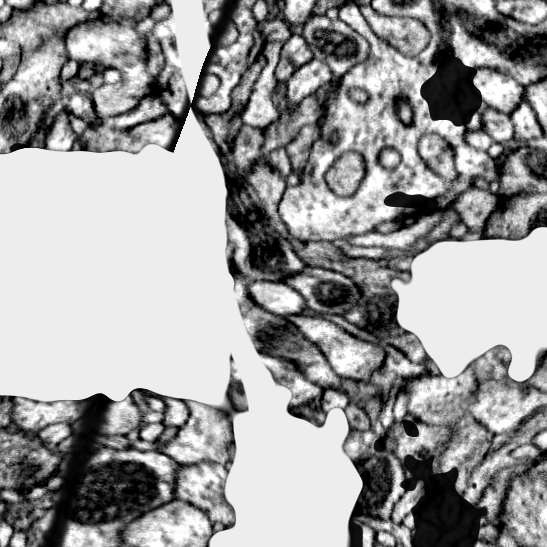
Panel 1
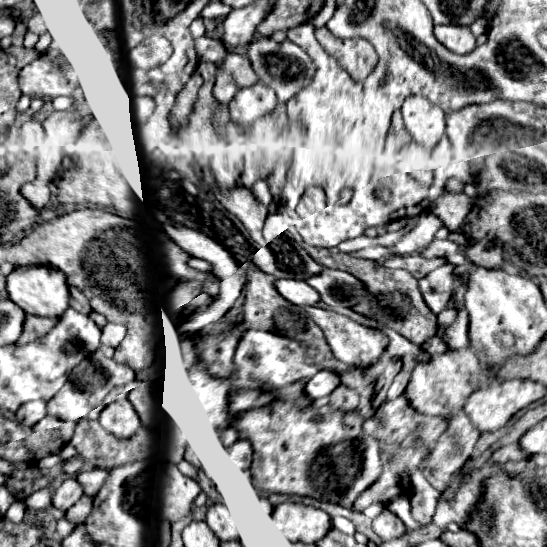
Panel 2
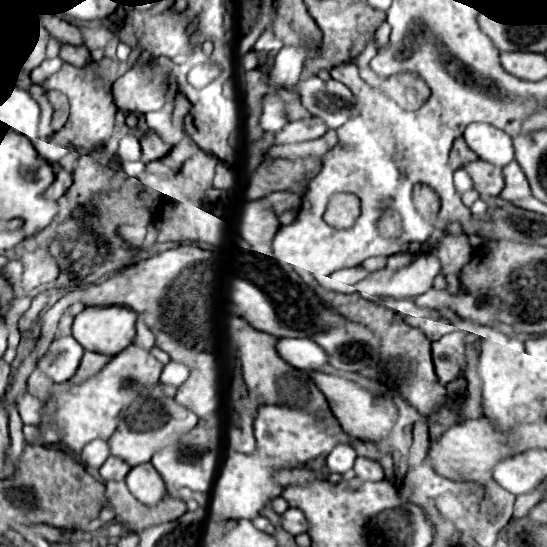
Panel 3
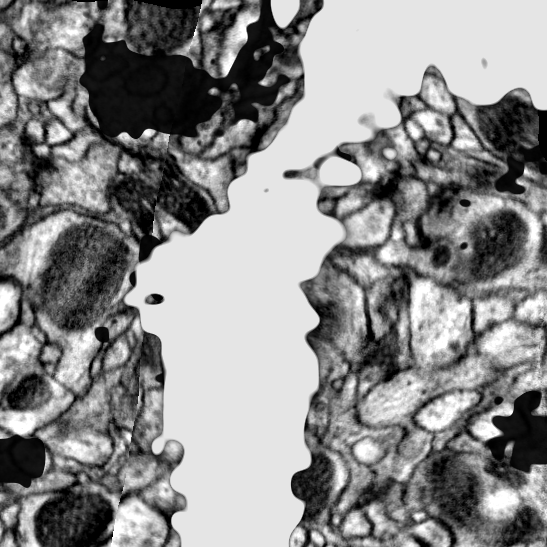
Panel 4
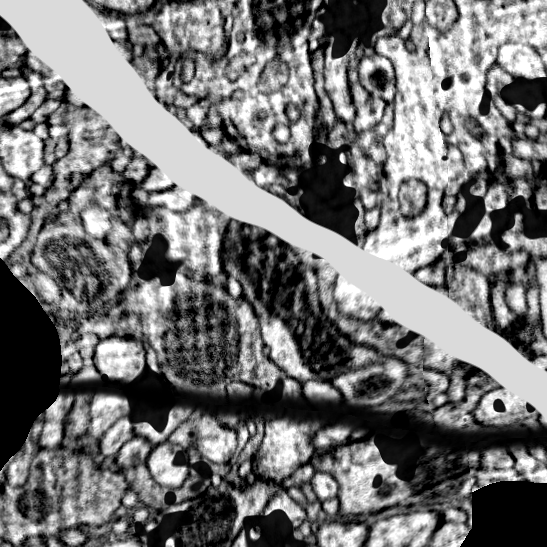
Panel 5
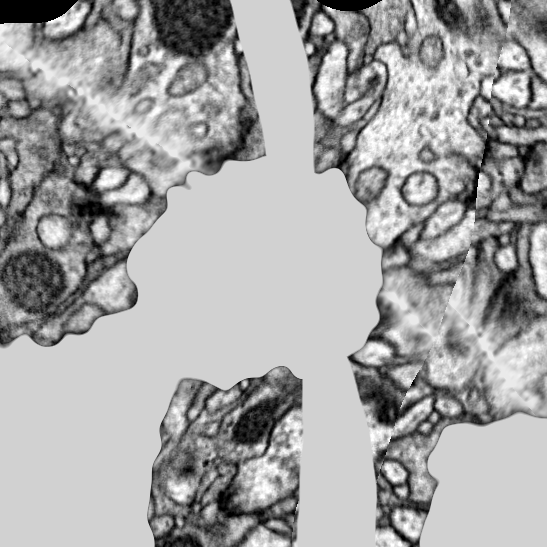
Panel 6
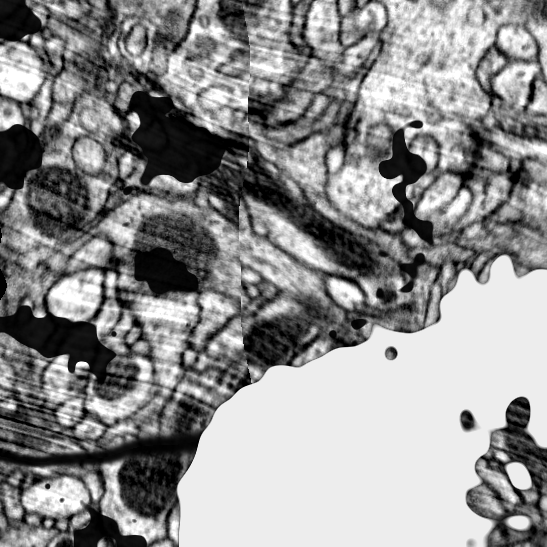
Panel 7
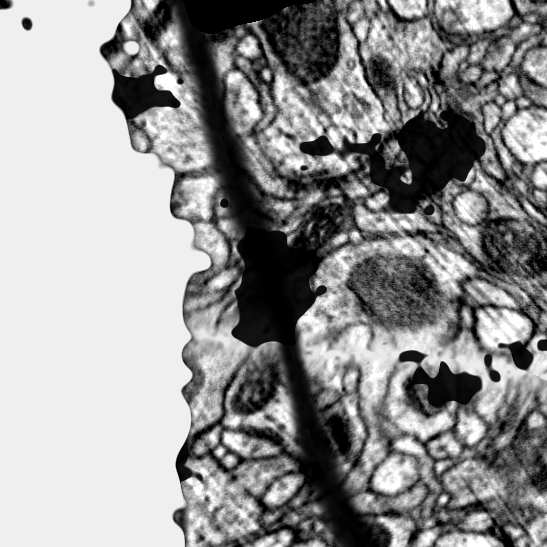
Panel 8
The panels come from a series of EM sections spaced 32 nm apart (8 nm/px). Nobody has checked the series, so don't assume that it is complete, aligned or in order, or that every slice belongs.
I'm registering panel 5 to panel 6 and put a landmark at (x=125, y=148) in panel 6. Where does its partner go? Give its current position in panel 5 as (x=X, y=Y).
(x=204, y=121)

